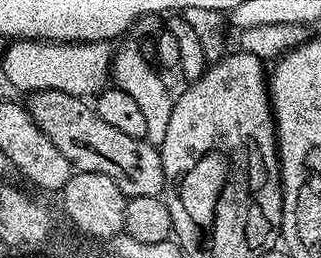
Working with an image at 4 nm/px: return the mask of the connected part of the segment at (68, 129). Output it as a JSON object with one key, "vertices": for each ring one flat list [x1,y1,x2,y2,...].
{"vertices":[[53,90,27,95,26,105,34,124,38,124,50,144,54,144,54,148,58,148,58,152,70,162,73,171,110,176,127,199,163,195,164,173,159,149,145,139,116,131,106,124,106,120,102,120,102,116,98,116,95,105,72,94]]}

